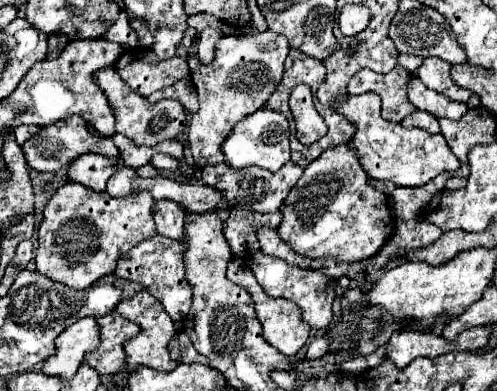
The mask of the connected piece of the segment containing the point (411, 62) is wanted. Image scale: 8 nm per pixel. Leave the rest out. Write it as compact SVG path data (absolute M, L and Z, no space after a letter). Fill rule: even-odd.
M400 54L398 56L398 64L402 66L402 68L406 68L408 72L416 72L418 70L418 66L421 66L424 58L421 56L412 56L412 54Z

